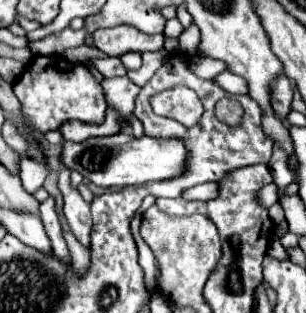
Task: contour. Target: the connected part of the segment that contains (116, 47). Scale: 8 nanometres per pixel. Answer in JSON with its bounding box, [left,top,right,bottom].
[92,24,164,56]

